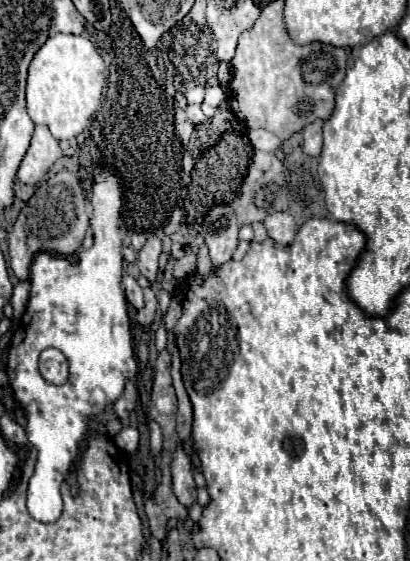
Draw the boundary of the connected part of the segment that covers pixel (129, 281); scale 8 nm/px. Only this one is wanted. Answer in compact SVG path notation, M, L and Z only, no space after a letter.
M125 275L121 285L123 285L123 291L125 291L127 301L129 301L135 309L141 309L141 307L143 307L143 289L139 287L139 283L137 283L133 277Z

